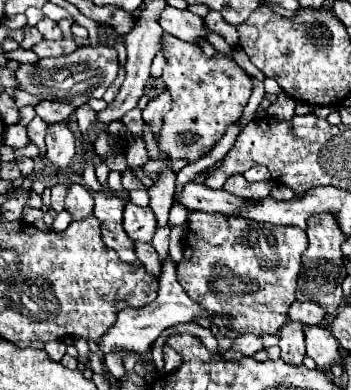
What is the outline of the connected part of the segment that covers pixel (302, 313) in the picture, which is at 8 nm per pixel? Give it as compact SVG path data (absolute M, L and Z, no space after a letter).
M294 301L290 305L290 311L288 311L290 319L292 321L302 321L306 325L320 325L326 317L326 309L322 305L316 305L316 303L300 303L300 301Z

